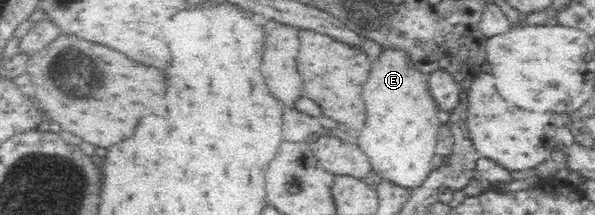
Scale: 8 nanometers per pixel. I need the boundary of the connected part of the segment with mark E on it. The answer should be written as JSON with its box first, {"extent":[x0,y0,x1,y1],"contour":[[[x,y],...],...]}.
{"extent":[357,48,445,191],"contour":[[[387,48],[387,51],[383,51],[383,55],[375,61],[371,69],[371,77],[363,85],[363,101],[367,107],[367,119],[365,119],[365,127],[357,135],[357,145],[361,147],[361,151],[367,153],[367,157],[371,157],[370,168],[382,180],[411,191],[417,187],[420,188],[434,170],[431,167],[431,161],[438,152],[436,147],[438,134],[445,126],[444,115],[433,101],[426,78],[427,76],[415,68],[405,51]]]}

